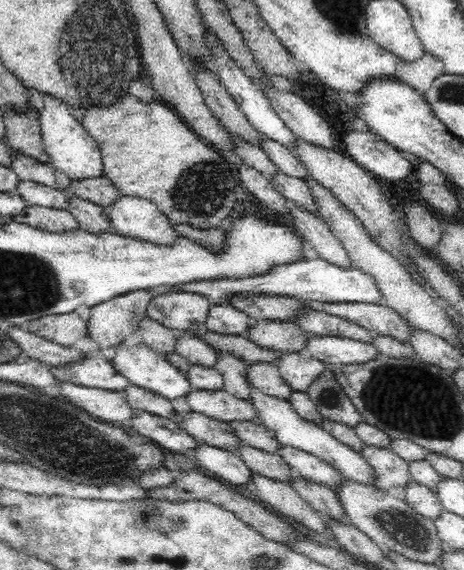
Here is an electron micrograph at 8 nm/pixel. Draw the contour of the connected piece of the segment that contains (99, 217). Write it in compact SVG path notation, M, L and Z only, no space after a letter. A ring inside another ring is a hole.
M72 195L67 210L72 213L79 223L79 227L84 231L89 231L94 235L100 235L100 233L106 233L106 231L116 233L116 230L113 230L110 226L105 208L99 204Z

